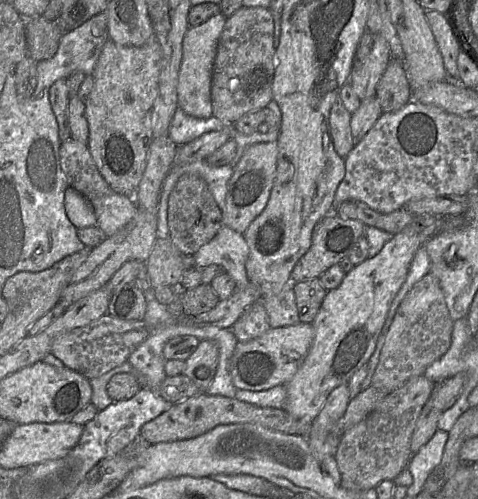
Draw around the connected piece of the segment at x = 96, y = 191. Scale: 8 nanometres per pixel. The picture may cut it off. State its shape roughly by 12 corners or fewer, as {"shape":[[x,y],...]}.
{"shape":[[61,141],[68,185],[91,203],[105,236],[133,218],[132,195],[98,170],[86,142]]}

